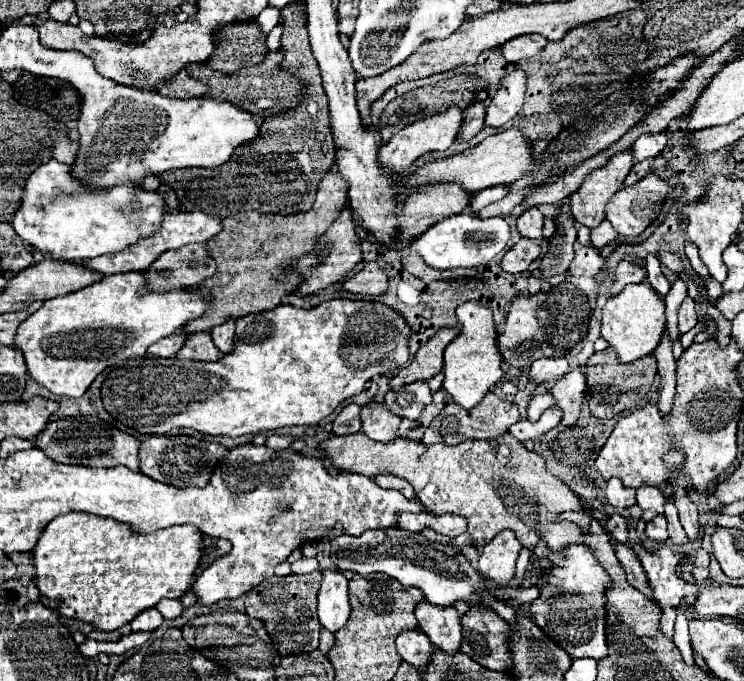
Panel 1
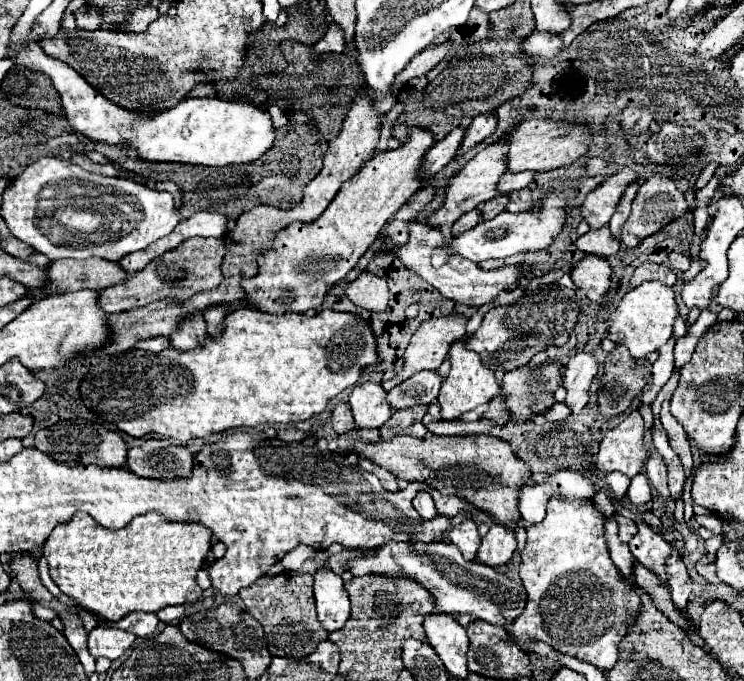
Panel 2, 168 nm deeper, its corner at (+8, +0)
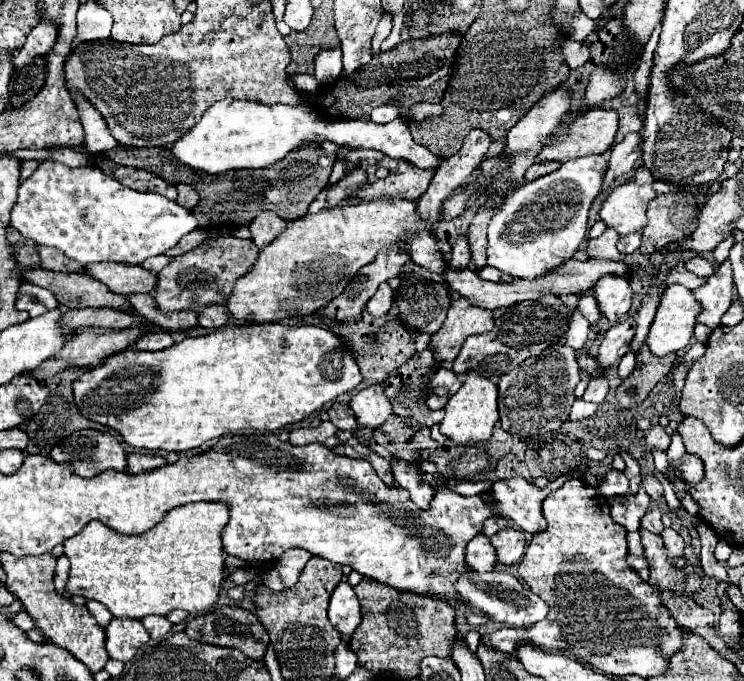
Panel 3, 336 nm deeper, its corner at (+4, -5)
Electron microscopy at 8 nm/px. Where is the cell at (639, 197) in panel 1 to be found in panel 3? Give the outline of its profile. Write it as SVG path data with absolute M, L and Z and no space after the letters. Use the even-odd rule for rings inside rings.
M679 191L679 193L665 193L659 195L657 199L653 199L649 203L649 225L643 231L643 245L641 245L641 253L655 253L659 249L663 249L669 243L681 241L685 237L691 235L691 231L695 231L697 227L697 201L691 193L687 191Z

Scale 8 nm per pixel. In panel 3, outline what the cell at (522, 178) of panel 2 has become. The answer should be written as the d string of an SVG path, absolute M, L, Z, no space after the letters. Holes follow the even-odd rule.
M537 161L537 163L533 163L533 165L527 169L525 179L527 179L527 181L531 181L531 179L537 179L537 177L541 177L541 175L547 175L547 173L555 171L559 165L561 165L559 161L545 161L545 163Z

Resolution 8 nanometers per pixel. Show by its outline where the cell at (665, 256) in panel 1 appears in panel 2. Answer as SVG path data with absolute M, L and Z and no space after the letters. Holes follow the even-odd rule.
M671 252L667 266L669 266L671 270L675 270L675 272L685 272L685 270L689 270L691 260L689 260L685 254L681 254L681 252Z

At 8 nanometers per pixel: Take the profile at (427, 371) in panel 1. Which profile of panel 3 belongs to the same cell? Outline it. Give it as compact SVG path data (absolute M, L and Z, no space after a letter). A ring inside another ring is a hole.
M457 299L451 303L443 327L431 337L429 347L433 349L435 359L453 361L469 335L493 329L493 323L493 311L471 305L465 299Z

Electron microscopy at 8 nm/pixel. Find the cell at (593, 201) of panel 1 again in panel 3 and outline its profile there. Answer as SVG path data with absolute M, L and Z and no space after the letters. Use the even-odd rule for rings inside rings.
M625 183L615 187L601 205L601 219L619 235L643 231L647 223L647 205L657 193L649 185Z

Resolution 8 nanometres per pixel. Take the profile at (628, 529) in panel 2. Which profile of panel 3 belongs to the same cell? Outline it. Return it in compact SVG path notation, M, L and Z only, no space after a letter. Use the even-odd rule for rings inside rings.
M641 529L643 547L645 547L645 559L649 563L649 585L661 589L661 591L675 591L675 595L681 597L693 597L701 591L701 575L693 569L693 563L685 563L685 571L679 569L667 561L665 545L661 535L649 533Z

